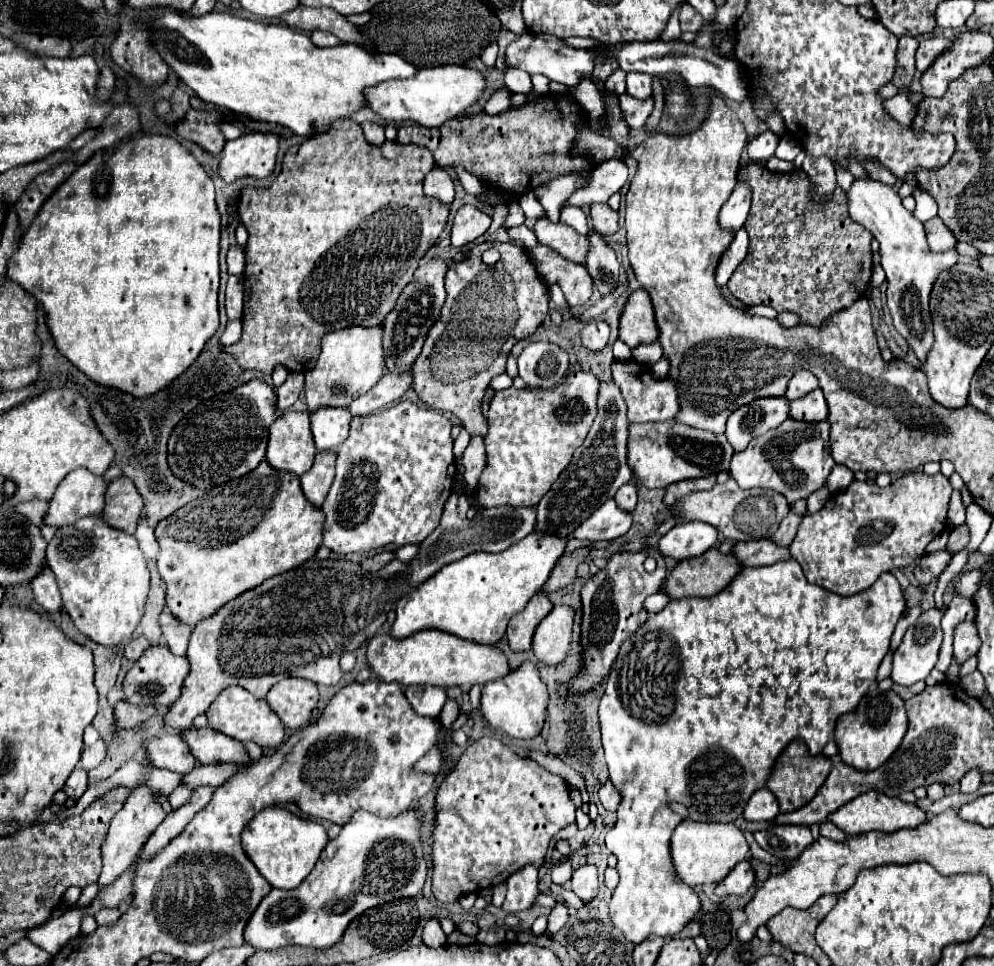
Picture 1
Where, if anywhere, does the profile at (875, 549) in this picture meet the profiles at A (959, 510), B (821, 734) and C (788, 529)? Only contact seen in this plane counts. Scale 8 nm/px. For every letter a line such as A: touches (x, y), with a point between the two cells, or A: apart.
A: touches (948, 509)
B: touches (828, 589)
C: touches (796, 532)

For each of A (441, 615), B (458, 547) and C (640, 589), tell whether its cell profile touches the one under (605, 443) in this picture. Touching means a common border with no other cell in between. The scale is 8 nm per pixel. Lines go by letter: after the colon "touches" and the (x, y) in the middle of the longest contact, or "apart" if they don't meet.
A: touches (550, 535)
B: touches (535, 518)
C: apart

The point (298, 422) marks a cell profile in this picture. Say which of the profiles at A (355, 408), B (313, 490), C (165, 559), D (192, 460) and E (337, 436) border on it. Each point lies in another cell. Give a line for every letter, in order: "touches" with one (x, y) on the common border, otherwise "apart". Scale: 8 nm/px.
A: apart
B: touches (311, 466)
C: touches (281, 470)
D: touches (268, 437)
E: touches (312, 433)

